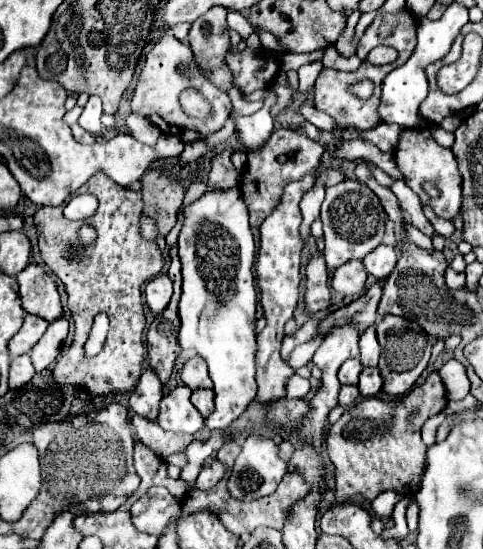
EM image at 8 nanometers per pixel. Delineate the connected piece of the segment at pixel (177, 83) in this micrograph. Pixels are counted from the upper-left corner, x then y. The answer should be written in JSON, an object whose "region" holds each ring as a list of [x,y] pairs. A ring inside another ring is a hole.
{"region":[[[166,31],[164,37],[154,45],[154,49],[146,57],[146,65],[144,65],[144,69],[140,73],[140,79],[138,79],[134,97],[132,97],[132,111],[148,117],[162,133],[176,135],[184,143],[192,143],[192,141],[198,141],[200,137],[206,137],[210,133],[220,131],[224,127],[230,111],[232,111],[232,103],[230,103],[230,97],[224,91],[220,91],[218,87],[214,87],[204,77],[202,69],[196,65],[194,57],[192,57],[192,51],[188,49],[188,43],[180,43],[172,35],[172,31]],[[182,63],[190,67],[188,75],[180,75],[178,65],[182,65]],[[188,87],[194,87],[194,89],[202,91],[206,95],[206,99],[212,101],[212,105],[214,105],[214,117],[200,121],[200,119],[192,119],[192,117],[184,115],[184,111],[180,107],[180,101],[178,101],[178,95],[184,89],[188,89]]]}

